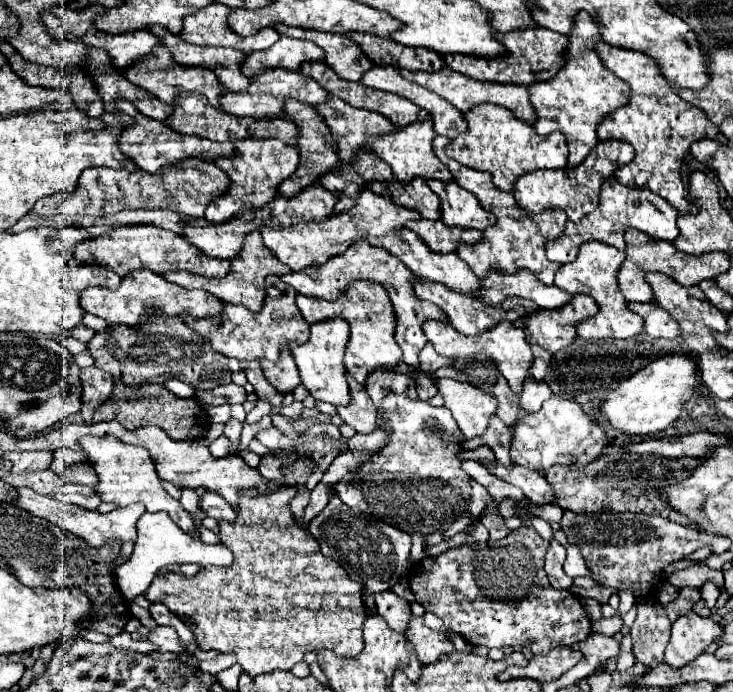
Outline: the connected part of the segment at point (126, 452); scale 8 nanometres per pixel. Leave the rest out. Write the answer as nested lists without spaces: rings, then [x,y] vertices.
[[[84,436],[80,440],[80,448],[86,456],[84,462],[88,462],[88,466],[92,466],[92,470],[98,476],[98,484],[96,484],[94,492],[98,494],[98,498],[102,502],[112,502],[116,506],[130,506],[134,502],[142,502],[148,512],[164,510],[164,512],[170,514],[170,518],[178,526],[182,526],[182,530],[198,534],[198,528],[194,526],[192,516],[182,508],[182,504],[178,500],[174,500],[168,492],[164,492],[164,488],[160,484],[160,478],[156,474],[154,462],[152,462],[146,448],[126,444],[126,442],[122,442],[114,436],[106,436],[106,438]]]

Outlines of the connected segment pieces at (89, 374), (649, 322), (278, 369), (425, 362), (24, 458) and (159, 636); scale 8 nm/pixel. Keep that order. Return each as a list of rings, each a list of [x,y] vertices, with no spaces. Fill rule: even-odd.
[[[90,366],[80,370],[80,384],[82,384],[82,418],[86,424],[92,422],[94,410],[112,394],[114,388],[114,376]]]
[[[628,302],[628,308],[642,316],[644,332],[652,338],[676,338],[680,334],[678,322],[662,310],[656,302]]]
[[[288,346],[280,350],[280,362],[264,362],[262,358],[260,366],[262,366],[266,380],[272,386],[276,386],[280,392],[288,392],[300,384],[300,376],[298,376],[298,370],[296,370],[296,364]]]
[[[428,342],[424,348],[422,348],[422,352],[420,352],[420,356],[418,356],[418,360],[420,360],[420,370],[424,370],[424,372],[436,372],[438,368],[442,368],[442,366],[448,366],[448,364],[452,364],[452,358],[444,358],[442,354],[436,354],[436,350],[432,350],[432,344]]]
[[[4,452],[4,460],[12,462],[12,472],[46,470],[54,458],[52,452]]]
[[[156,626],[148,632],[148,640],[158,646],[158,652],[188,653],[192,657],[187,662],[188,665],[198,667],[199,661],[186,648],[178,644],[178,634],[170,626]]]

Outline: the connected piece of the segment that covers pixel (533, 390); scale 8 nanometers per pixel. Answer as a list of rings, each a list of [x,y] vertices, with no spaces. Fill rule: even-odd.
[[[528,376],[520,392],[520,406],[526,412],[536,412],[542,408],[544,400],[548,400],[550,396],[552,396],[552,390],[544,380],[534,380],[532,376]]]

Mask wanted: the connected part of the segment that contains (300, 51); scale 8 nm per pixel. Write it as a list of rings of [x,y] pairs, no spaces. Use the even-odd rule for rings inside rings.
[[[282,36],[276,46],[270,46],[268,50],[256,50],[256,54],[246,54],[240,70],[246,78],[252,78],[260,70],[274,66],[298,70],[304,60],[324,60],[324,50],[314,42]]]

